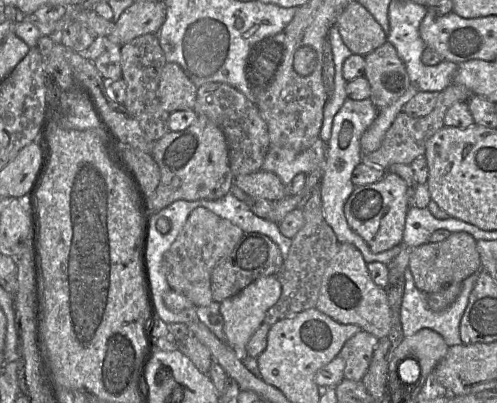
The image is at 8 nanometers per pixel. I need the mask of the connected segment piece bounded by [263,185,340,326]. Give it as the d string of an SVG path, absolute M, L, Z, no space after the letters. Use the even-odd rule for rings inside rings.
M320 185L316 186L317 189L313 190L310 199L303 207L304 226L292 239L288 257L276 274L282 292L277 303L269 308L265 315L263 323L269 326L291 315L316 307L323 274L339 247L340 243L323 214Z

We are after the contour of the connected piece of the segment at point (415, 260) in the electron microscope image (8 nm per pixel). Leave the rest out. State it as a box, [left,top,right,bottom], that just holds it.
[408,232,481,294]

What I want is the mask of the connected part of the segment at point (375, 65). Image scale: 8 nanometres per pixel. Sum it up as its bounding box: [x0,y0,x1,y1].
[364,41,411,110]

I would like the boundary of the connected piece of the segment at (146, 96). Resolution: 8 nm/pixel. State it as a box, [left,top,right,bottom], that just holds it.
[121,34,170,142]

